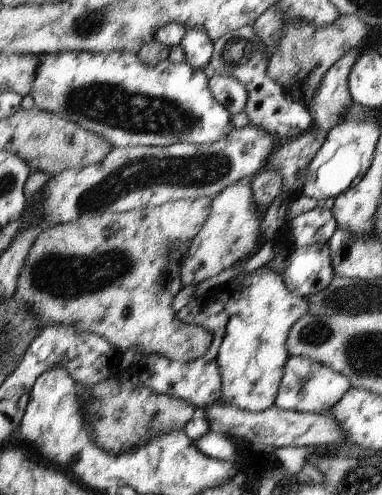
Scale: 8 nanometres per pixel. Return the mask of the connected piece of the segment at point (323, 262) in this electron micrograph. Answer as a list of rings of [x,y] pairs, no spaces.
[[[328,244],[295,248],[286,258],[286,270],[282,276],[290,292],[298,297],[312,296],[326,290],[336,278]]]

